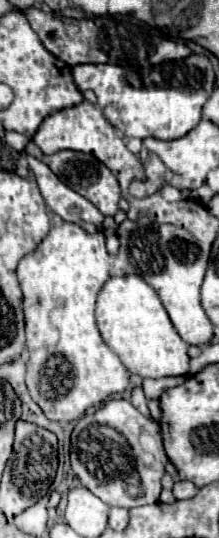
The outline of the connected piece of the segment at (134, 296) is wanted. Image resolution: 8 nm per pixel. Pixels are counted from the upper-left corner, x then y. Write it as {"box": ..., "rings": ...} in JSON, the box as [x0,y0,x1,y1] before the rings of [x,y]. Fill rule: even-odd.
{"box":[97,263,189,377],"rings":[[[113,263],[109,279],[97,297],[97,327],[103,341],[117,353],[129,373],[141,377],[177,377],[189,373],[189,345],[175,331],[159,295],[139,275],[113,275]]]}

